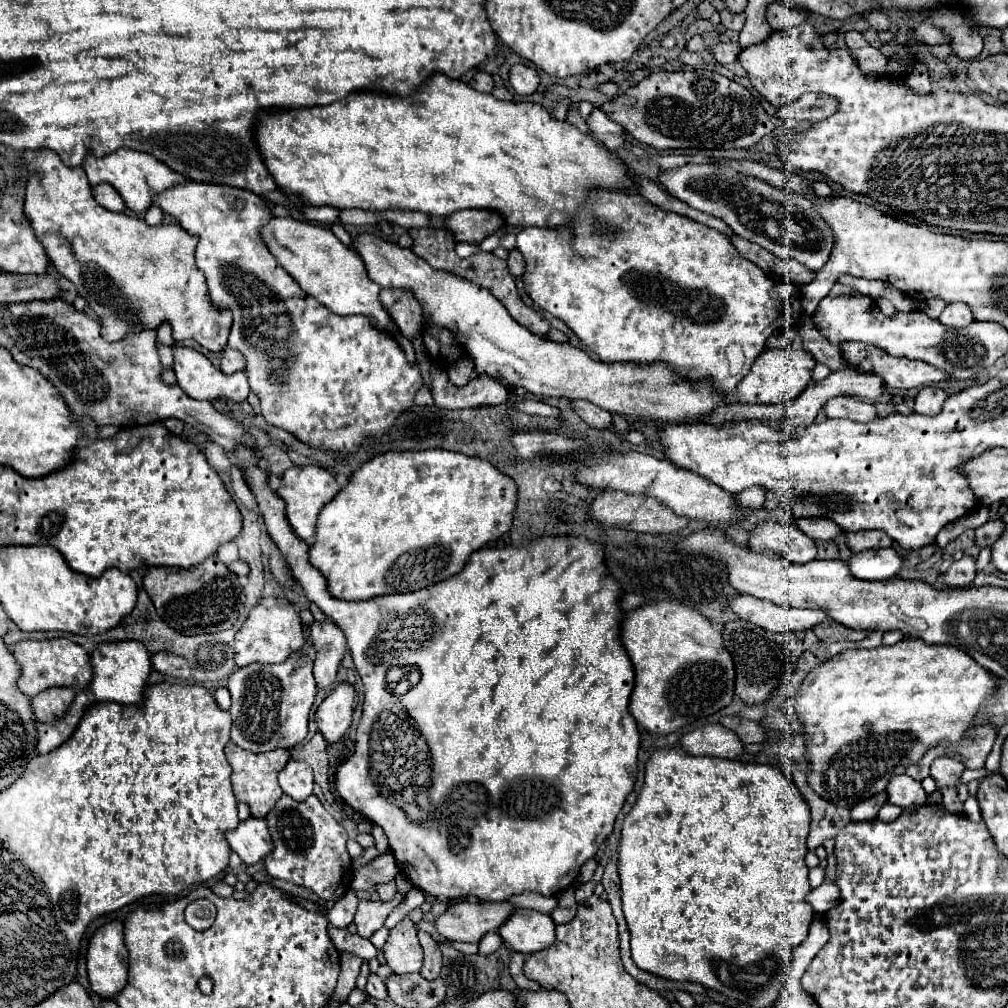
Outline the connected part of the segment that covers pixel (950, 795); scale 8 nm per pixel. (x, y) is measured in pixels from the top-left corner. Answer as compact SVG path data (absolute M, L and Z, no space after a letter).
M955 788L943 792L943 806L945 806L945 810L951 812L951 814L963 814L963 802L957 798Z

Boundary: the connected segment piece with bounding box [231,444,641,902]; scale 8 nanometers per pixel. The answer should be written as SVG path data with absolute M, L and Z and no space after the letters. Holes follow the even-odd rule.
M235 446L231 450L231 460L233 460L233 466L239 468L239 472L243 474L249 490L253 492L255 496L255 502L257 502L257 508L259 508L259 514L263 516L263 524L267 528L267 534L271 536L271 540L277 544L279 552L285 556L287 564L289 564L289 570L293 574L293 580L303 588L305 596L317 604L321 608L321 612L333 620L347 636L347 644L349 644L349 652L353 656L353 662L355 662L355 668L363 680L363 686L365 686L365 702L363 702L363 716L361 716L361 722L357 726L357 742L355 742L355 754L343 764L339 766L337 770L337 776L335 776L335 788L339 792L339 796L351 806L355 808L357 812L361 812L365 818L369 818L373 824L381 826L389 838L389 846L391 846L391 852L395 854L397 858L397 864L399 864L399 870L413 882L415 888L439 898L439 900L453 900L457 896L477 896L481 900L487 900L487 902L503 902L507 900L509 896L513 894L523 894L523 892L537 892L537 894L543 894L543 896L557 896L559 892L567 890L575 878L579 876L579 868L591 860L595 856L595 852L599 850L599 846L609 838L609 834L613 832L613 824L615 824L615 818L617 814L621 812L623 804L625 804L625 798L629 796L629 792L633 790L635 786L635 776L637 776L637 754L639 754L639 744L641 744L641 738L639 738L639 728L637 728L637 722L633 720L631 712L629 712L629 698L631 698L631 692L633 692L633 686L635 686L635 674L633 674L633 664L631 664L631 658L625 654L625 646L621 642L621 622L623 622L623 610L619 606L621 602L621 596L623 596L623 588L619 586L619 582L615 578L605 578L607 574L607 564L605 564L605 546L599 544L599 542L593 542L585 536L569 536L569 534L559 534L559 536L541 536L529 544L523 544L523 546L511 546L511 548L481 548L477 550L467 566L455 574L453 578L447 578L443 582L437 582L435 586L427 586L423 590L417 590L417 592L407 592L407 594L391 594L391 596L375 596L371 600L365 600L365 602L347 602L347 600L339 600L339 598L333 598L329 594L329 588L327 588L327 582L325 582L325 576L309 562L309 544L299 540L299 536L295 536L287 516L285 516L285 502L279 498L279 494L275 490L271 490L269 486L269 472L263 470L259 466L259 456L255 450L251 450L249 446ZM397 618L403 618L403 624L399 626L393 626L391 622L395 622ZM391 670L391 684L389 684L389 690L387 690L387 672Z

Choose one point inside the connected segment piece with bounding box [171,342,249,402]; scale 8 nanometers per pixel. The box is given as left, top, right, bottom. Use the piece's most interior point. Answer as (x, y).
(199, 379)

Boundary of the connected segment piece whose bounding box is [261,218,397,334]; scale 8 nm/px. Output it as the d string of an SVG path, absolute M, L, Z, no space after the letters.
M271 218L269 224L261 228L261 238L287 274L293 276L307 294L315 296L325 306L331 306L335 314L363 314L375 328L383 328L391 334L397 332L397 326L379 304L379 284L369 280L361 256L353 248L343 246L329 228L305 220Z

